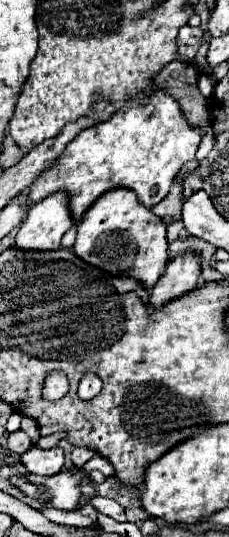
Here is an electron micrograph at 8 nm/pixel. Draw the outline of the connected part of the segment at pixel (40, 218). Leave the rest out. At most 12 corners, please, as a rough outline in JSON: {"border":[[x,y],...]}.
{"border":[[64,198],[32,206],[16,234],[20,250],[58,250],[72,214]]}

